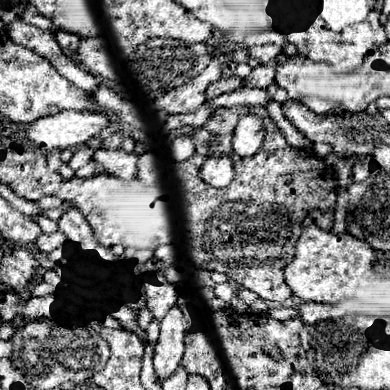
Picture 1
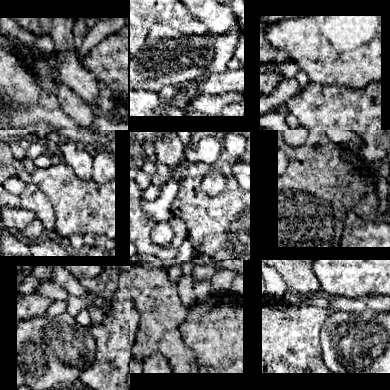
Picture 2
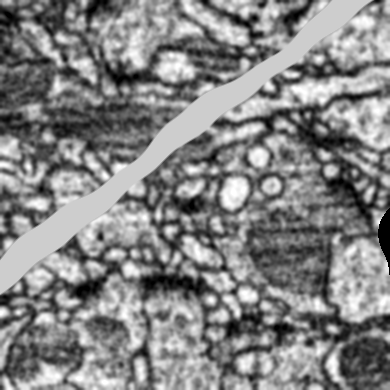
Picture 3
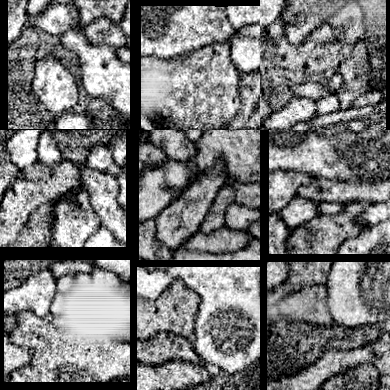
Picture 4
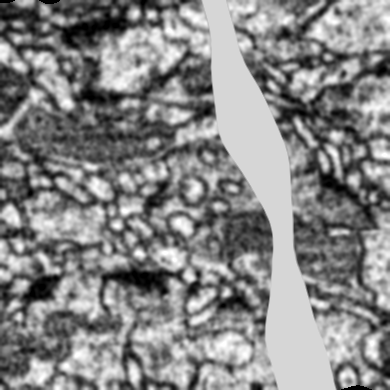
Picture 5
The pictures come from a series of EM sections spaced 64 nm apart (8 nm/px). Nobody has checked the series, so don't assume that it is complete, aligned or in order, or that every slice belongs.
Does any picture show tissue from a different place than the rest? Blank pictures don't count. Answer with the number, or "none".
4

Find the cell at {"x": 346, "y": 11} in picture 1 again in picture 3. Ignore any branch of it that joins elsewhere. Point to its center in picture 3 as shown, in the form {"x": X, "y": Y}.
{"x": 385, "y": 32}

